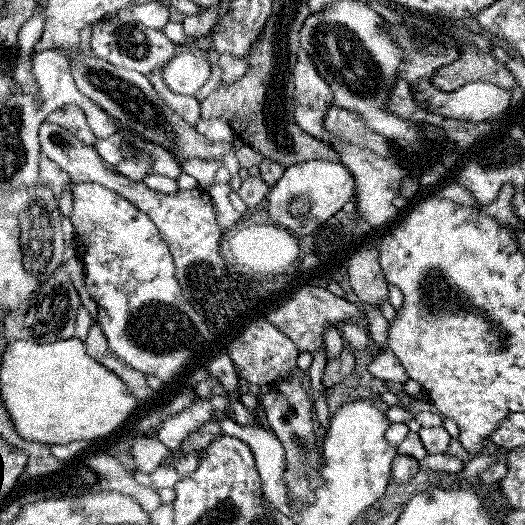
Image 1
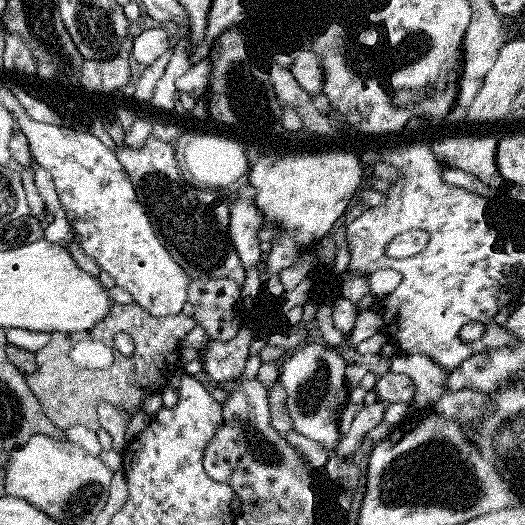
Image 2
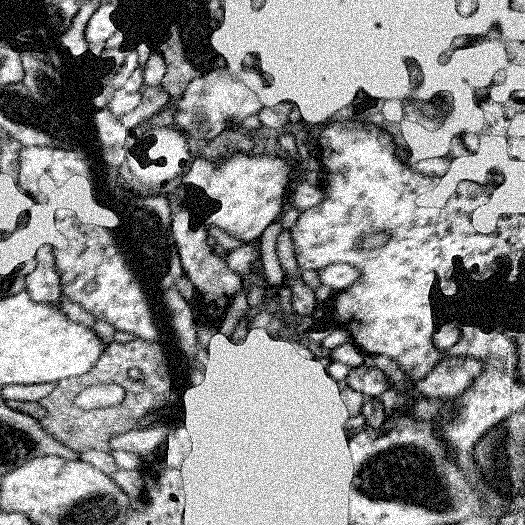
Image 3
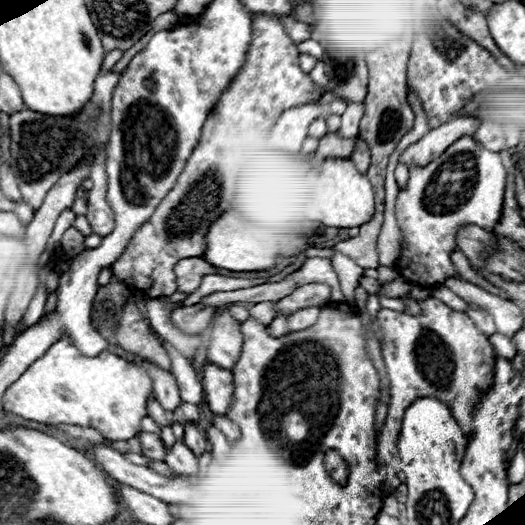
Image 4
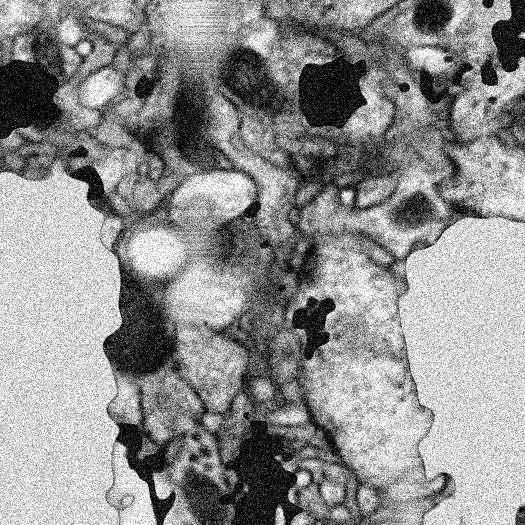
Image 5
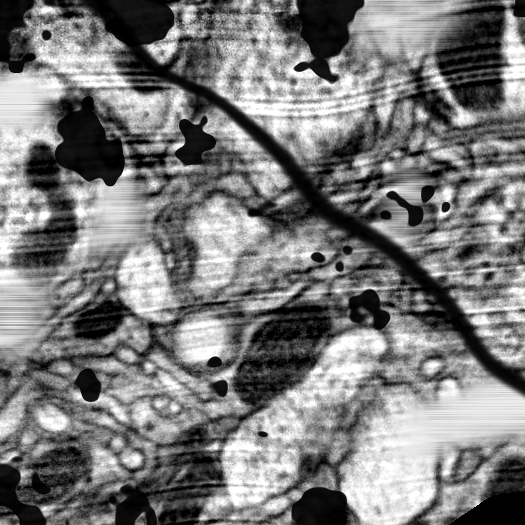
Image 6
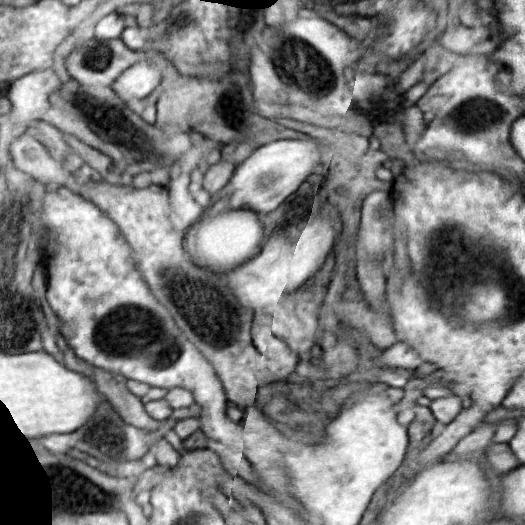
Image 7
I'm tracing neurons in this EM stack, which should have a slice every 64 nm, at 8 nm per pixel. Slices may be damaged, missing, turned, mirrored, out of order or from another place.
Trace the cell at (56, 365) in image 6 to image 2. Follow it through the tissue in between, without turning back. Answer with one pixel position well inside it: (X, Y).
(196, 81)

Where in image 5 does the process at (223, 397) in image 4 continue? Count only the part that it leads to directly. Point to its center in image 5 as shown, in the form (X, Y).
(291, 414)

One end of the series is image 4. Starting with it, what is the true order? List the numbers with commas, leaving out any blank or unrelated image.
4, 7, 1, 5, 3, 2, 6

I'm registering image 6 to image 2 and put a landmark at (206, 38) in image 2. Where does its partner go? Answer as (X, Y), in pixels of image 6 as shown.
(35, 371)

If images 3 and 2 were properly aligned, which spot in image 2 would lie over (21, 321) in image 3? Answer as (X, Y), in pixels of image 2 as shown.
(34, 266)

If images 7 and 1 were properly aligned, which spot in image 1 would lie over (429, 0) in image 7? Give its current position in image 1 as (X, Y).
(503, 78)

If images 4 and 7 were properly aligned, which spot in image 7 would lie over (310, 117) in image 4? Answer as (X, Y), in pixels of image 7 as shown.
(181, 196)

